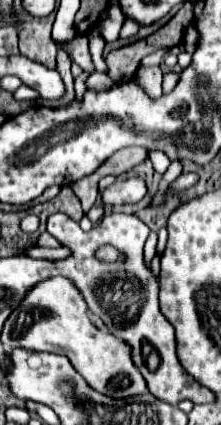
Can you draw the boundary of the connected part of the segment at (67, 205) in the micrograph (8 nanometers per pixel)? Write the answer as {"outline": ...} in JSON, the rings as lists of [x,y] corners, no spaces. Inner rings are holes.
{"outline":[[[64,185],[62,191],[56,195],[56,199],[42,203],[42,205],[36,205],[36,215],[40,217],[40,231],[44,231],[46,219],[52,213],[68,213],[68,217],[72,217],[72,219],[84,217],[84,211],[80,207],[80,199],[74,195],[70,185]]]}

